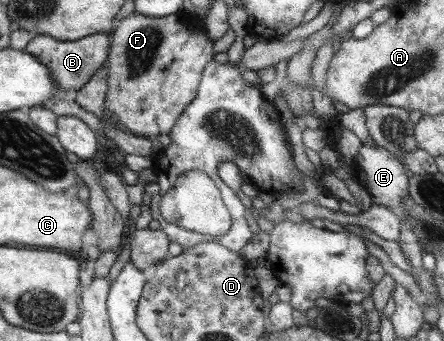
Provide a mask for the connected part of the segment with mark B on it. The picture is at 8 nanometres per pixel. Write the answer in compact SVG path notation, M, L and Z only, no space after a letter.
M96 33L89 35L89 37L78 39L77 41L57 40L47 35L34 35L34 38L25 46L24 51L27 54L33 55L33 58L37 58L37 60L47 67L49 76L53 78L53 82L57 86L57 91L64 92L81 89L89 81L89 78L101 66L105 65L110 49L110 36Z

